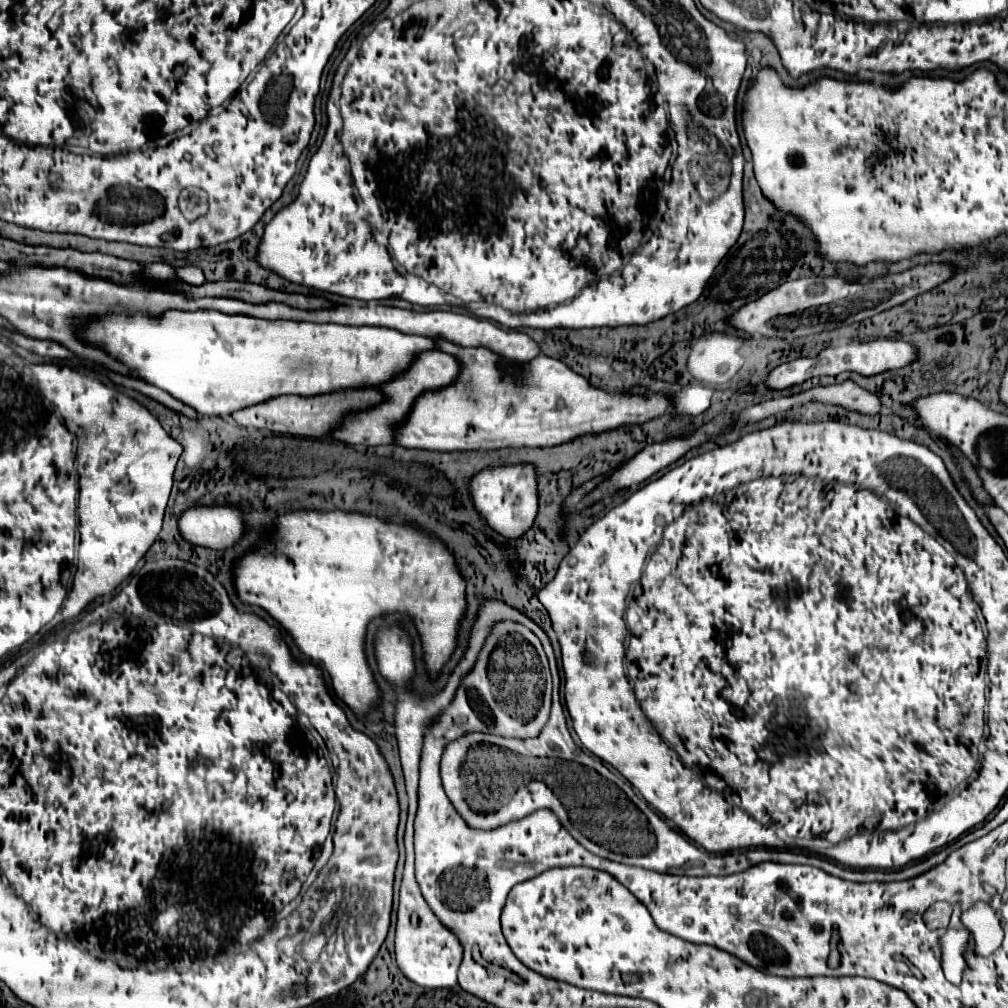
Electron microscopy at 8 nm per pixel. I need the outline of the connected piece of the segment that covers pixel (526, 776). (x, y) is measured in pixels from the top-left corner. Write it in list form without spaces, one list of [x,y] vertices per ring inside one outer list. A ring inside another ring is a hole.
[[[545,639],[541,641],[545,645],[545,653],[549,657],[549,667],[552,676],[552,706],[549,721],[545,723],[545,727],[541,729],[541,733],[533,739],[509,739],[509,737],[489,737],[487,733],[465,733],[455,741],[449,741],[445,745],[443,757],[441,757],[441,781],[443,787],[447,791],[449,801],[453,803],[453,807],[457,809],[457,813],[463,817],[463,821],[473,827],[473,829],[497,829],[501,825],[507,825],[511,821],[523,819],[527,815],[531,815],[533,811],[539,809],[551,809],[559,823],[571,833],[571,837],[575,837],[587,851],[617,861],[617,863],[625,863],[625,865],[635,865],[635,867],[643,867],[643,869],[653,869],[653,871],[661,871],[661,873],[671,873],[671,875],[733,875],[733,873],[741,873],[753,865],[759,865],[763,861],[775,861],[775,863],[799,863],[799,865],[813,865],[823,869],[825,873],[839,877],[839,879],[849,879],[855,883],[865,883],[865,881],[903,881],[903,879],[911,879],[917,877],[925,871],[929,871],[931,867],[939,865],[945,861],[945,857],[950,855],[955,849],[961,848],[962,845],[974,841],[993,830],[993,819],[983,824],[979,829],[973,829],[963,834],[959,840],[955,840],[950,845],[931,855],[929,859],[909,865],[905,869],[899,871],[857,871],[857,869],[847,869],[841,867],[833,861],[827,861],[823,857],[817,855],[807,855],[807,853],[791,853],[791,851],[775,851],[775,849],[751,849],[751,851],[735,851],[735,853],[725,853],[725,855],[711,855],[705,849],[697,847],[695,843],[691,843],[689,839],[685,839],[679,831],[671,829],[649,805],[643,797],[639,797],[635,793],[635,789],[631,787],[631,783],[619,775],[617,771],[609,771],[599,759],[591,757],[589,753],[585,753],[581,747],[575,745],[575,741],[571,739],[569,731],[567,731],[567,723],[565,715],[563,715],[563,706],[560,695],[560,675],[555,655],[553,655],[553,647],[551,643],[545,643]]]

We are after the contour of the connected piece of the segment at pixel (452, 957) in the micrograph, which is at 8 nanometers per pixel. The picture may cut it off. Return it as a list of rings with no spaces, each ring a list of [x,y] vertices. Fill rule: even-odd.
[[[407,857],[405,861],[405,873],[403,883],[399,891],[399,911],[397,911],[397,931],[395,931],[395,959],[405,973],[409,981],[413,981],[419,987],[455,987],[457,985],[457,969],[461,963],[461,943],[441,925],[435,917],[435,913],[425,903],[419,885],[415,881],[415,869],[413,869],[413,857]]]

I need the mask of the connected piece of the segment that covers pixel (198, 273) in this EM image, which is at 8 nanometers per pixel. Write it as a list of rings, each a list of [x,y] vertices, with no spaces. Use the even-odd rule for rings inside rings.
[[[179,267],[177,275],[181,277],[181,281],[189,283],[189,285],[203,285],[203,271],[199,267]]]

